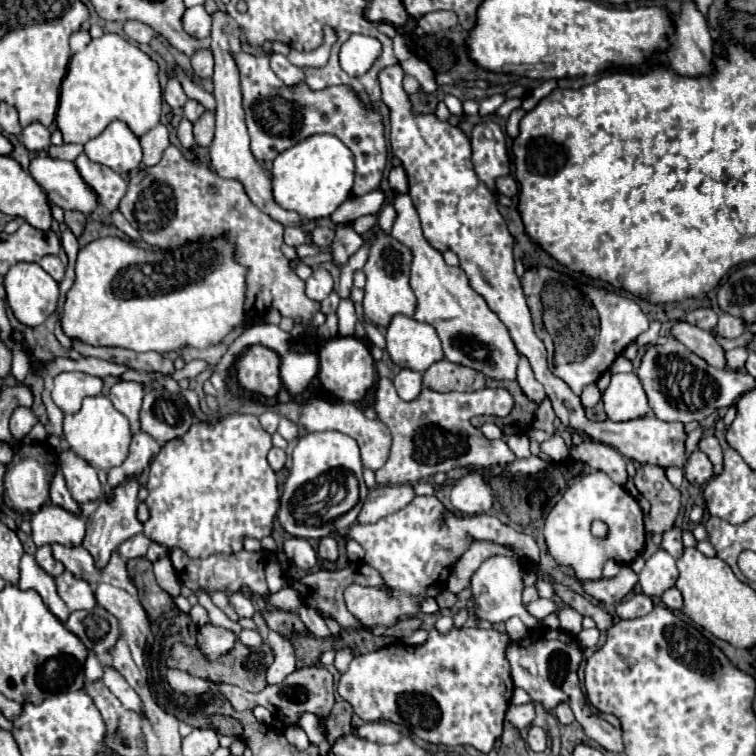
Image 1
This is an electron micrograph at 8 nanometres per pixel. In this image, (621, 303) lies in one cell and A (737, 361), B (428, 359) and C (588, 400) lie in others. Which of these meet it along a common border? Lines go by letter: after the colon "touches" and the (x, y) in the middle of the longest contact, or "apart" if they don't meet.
A: apart
B: apart
C: touches (586, 386)

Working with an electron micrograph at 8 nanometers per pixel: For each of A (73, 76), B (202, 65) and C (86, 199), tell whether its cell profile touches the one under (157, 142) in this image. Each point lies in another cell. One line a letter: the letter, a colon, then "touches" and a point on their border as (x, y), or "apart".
A: touches (150, 129)
B: apart
C: apart

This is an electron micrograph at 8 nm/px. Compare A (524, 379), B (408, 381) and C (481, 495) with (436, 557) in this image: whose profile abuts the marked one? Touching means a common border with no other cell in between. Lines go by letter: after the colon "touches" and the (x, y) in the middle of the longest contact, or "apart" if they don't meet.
A: apart
B: apart
C: touches (476, 512)

